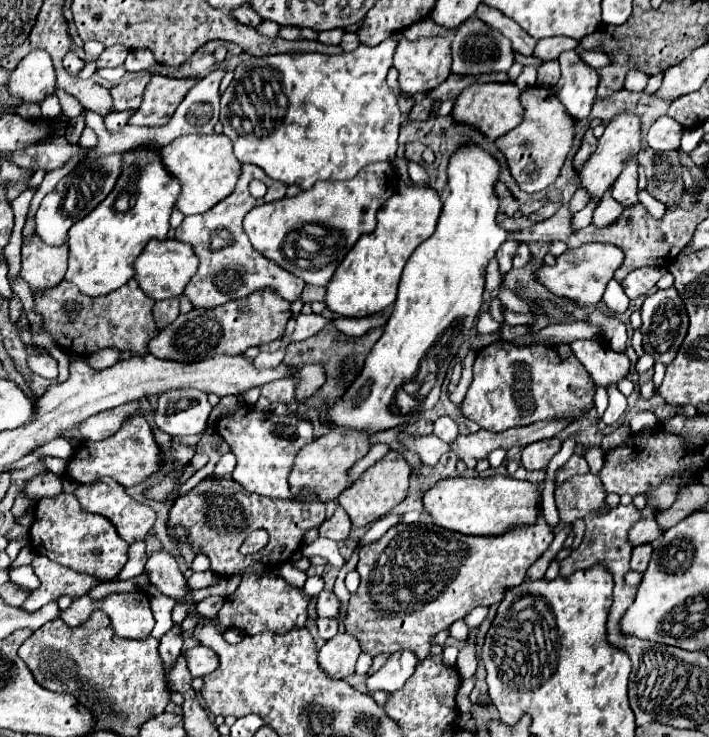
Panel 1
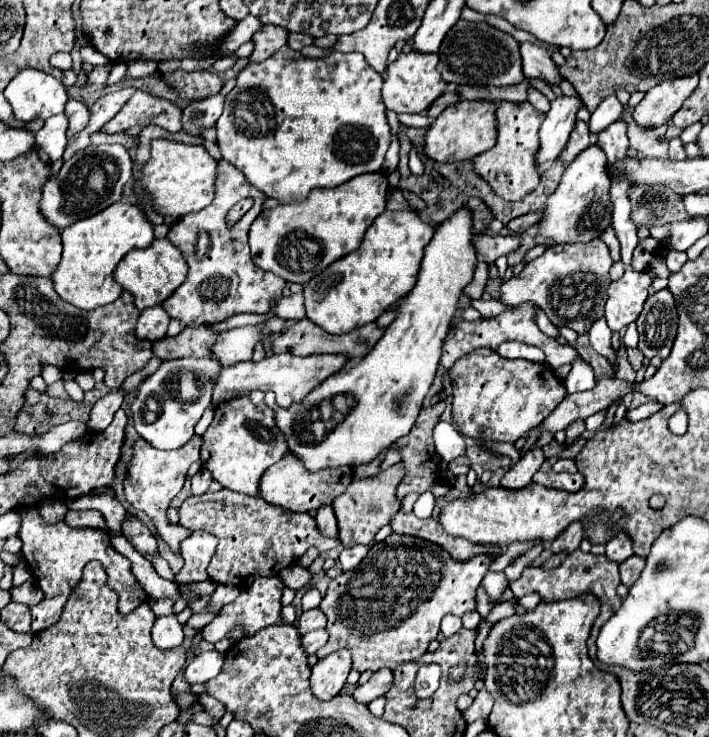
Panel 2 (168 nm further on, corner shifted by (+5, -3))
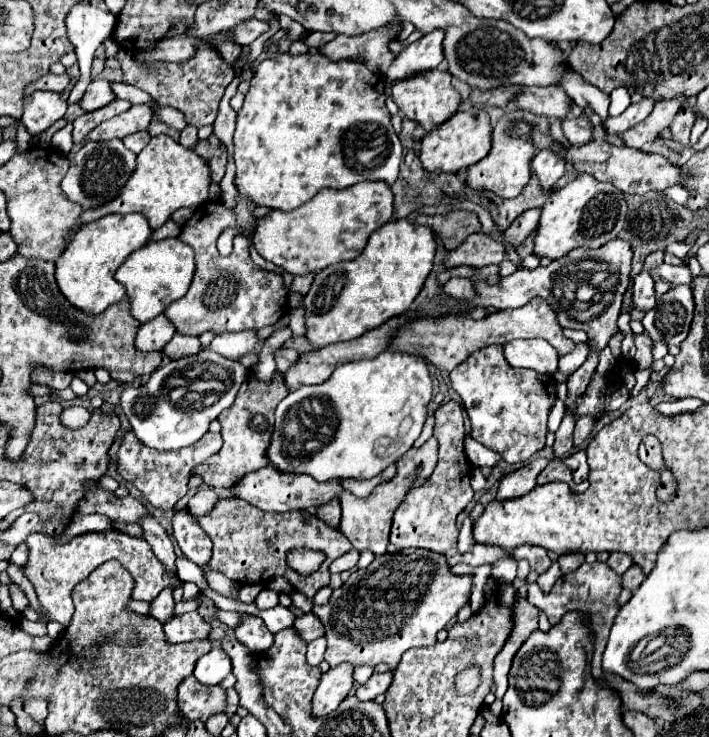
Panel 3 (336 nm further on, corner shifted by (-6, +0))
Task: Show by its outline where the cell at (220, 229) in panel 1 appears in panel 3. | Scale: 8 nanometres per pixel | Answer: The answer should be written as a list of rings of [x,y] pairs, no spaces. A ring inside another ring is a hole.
[[[238,193],[236,207],[228,209],[220,201],[212,201],[198,207],[194,215],[182,227],[180,239],[190,245],[196,253],[196,273],[188,293],[174,301],[164,313],[174,323],[178,333],[184,335],[202,335],[204,331],[226,333],[226,331],[244,331],[244,329],[262,329],[266,325],[276,323],[282,315],[286,315],[286,289],[284,279],[278,273],[264,271],[256,267],[250,259],[250,245],[256,229],[254,203]],[[228,227],[240,227],[242,233],[234,237],[234,251],[228,257],[222,257],[216,249],[218,235]]]

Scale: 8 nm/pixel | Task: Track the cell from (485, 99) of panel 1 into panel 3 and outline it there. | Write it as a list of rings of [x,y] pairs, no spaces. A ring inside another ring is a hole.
[[[472,107],[468,111],[456,111],[440,127],[424,135],[420,147],[420,159],[428,171],[460,171],[478,163],[492,145],[492,125],[490,115],[484,109]]]

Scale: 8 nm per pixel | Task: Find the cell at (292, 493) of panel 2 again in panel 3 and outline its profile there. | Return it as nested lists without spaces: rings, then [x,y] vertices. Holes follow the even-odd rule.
[[[266,465],[264,469],[258,469],[256,473],[248,473],[236,489],[232,489],[234,495],[242,497],[250,505],[256,505],[262,511],[294,511],[294,509],[316,509],[330,499],[338,497],[342,493],[342,479],[332,481],[316,481],[314,477],[306,473],[286,473],[276,469],[274,465]]]

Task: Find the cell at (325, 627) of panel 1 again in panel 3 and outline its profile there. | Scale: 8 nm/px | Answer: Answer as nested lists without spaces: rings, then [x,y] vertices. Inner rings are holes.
[[[318,637],[314,641],[308,643],[308,653],[306,653],[306,661],[310,665],[318,665],[324,659],[324,651],[326,651],[326,637]]]

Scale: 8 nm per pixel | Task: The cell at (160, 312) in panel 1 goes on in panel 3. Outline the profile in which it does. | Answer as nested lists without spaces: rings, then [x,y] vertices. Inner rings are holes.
[[[160,313],[158,317],[140,327],[136,335],[136,347],[142,351],[162,351],[174,333],[176,329],[172,321],[164,313]]]

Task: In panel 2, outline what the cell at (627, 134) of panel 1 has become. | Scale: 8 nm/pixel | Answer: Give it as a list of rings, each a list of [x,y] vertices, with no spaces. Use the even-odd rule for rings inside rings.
[[[599,146],[585,148],[563,172],[557,190],[549,196],[543,218],[539,220],[539,232],[535,234],[535,244],[557,246],[557,244],[577,244],[599,238],[611,226],[611,200],[609,200],[609,176],[607,160]]]

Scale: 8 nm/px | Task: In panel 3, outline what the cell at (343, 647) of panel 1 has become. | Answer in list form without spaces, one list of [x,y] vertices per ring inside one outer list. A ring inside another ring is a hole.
[[[340,663],[336,667],[330,667],[326,673],[322,673],[320,685],[314,693],[312,709],[314,715],[328,715],[330,711],[338,709],[340,701],[350,693],[354,685],[354,665],[352,663]]]

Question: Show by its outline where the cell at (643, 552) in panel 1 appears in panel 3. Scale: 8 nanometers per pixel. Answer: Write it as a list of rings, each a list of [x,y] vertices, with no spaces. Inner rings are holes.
[[[632,565],[624,575],[622,575],[622,585],[626,587],[626,589],[630,589],[630,591],[636,591],[638,587],[640,587],[640,583],[644,581],[644,571],[642,571],[642,567],[640,565]]]

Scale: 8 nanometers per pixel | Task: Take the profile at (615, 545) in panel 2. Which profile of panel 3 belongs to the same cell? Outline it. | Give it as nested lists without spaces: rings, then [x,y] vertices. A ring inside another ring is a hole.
[[[620,551],[610,553],[610,559],[608,559],[608,565],[610,565],[616,573],[620,573],[620,575],[622,575],[632,563],[634,563],[632,557],[630,557],[628,553],[620,553]]]

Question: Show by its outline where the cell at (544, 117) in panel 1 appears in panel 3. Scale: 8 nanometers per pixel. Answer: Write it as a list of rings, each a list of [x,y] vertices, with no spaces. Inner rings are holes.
[[[512,111],[512,113],[504,113],[496,127],[494,127],[494,133],[492,133],[492,149],[490,153],[474,163],[470,169],[468,169],[468,185],[472,189],[490,189],[494,191],[498,197],[504,197],[504,199],[512,199],[512,197],[518,197],[522,193],[522,189],[526,187],[526,183],[530,181],[530,175],[532,175],[532,159],[536,155],[536,147],[532,143],[532,137],[512,137],[508,133],[508,127],[512,127],[514,123],[512,121],[526,121],[532,125],[532,129],[536,131],[548,131],[550,129],[550,123],[548,119],[544,117],[538,117],[538,115],[532,115],[528,111]]]

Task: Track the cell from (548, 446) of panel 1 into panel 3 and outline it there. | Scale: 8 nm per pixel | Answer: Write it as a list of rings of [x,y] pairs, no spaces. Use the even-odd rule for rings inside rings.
[[[538,457],[534,461],[530,461],[528,465],[520,467],[518,471],[506,475],[502,481],[500,481],[500,487],[498,487],[498,499],[512,499],[512,497],[520,497],[528,491],[532,491],[536,487],[536,477],[540,475],[540,471],[548,465],[548,459],[544,457]]]

